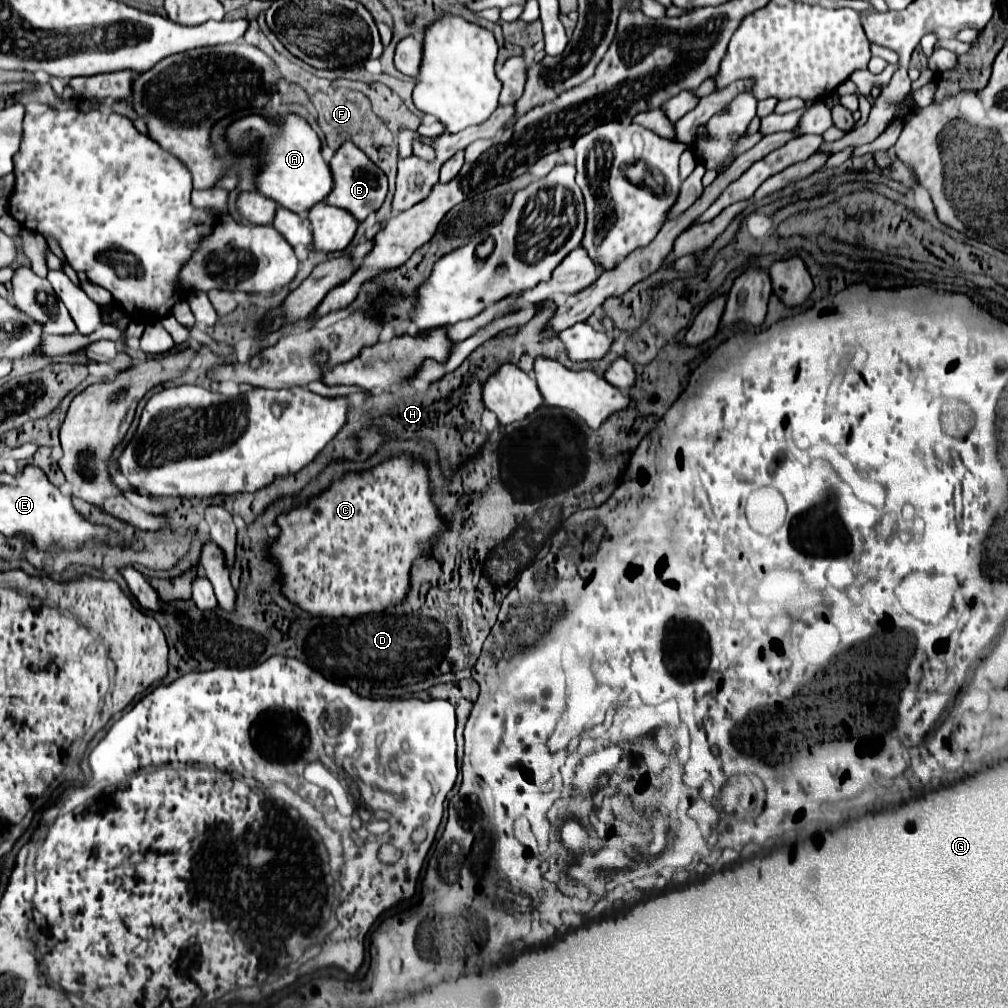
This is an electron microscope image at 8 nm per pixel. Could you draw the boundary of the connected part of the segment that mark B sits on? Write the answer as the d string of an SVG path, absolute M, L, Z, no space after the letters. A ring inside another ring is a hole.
M345 141L331 157L329 167L333 171L333 191L325 203L349 211L357 221L363 221L369 211L377 211L387 195L387 175L361 151L355 143Z

